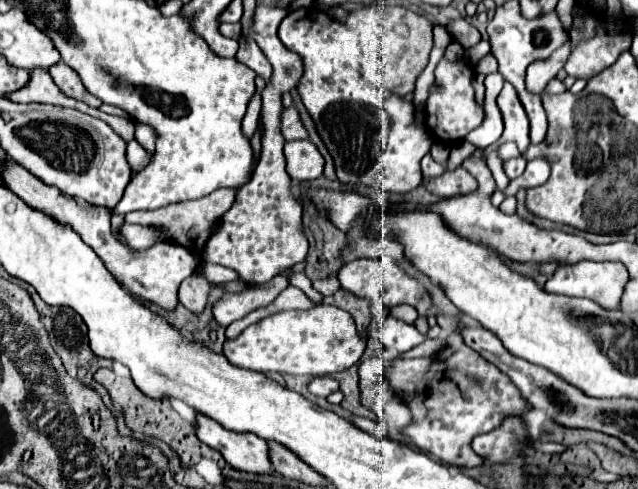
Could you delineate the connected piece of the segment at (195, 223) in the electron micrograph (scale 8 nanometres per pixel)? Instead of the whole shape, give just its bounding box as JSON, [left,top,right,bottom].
[125,190,239,254]

